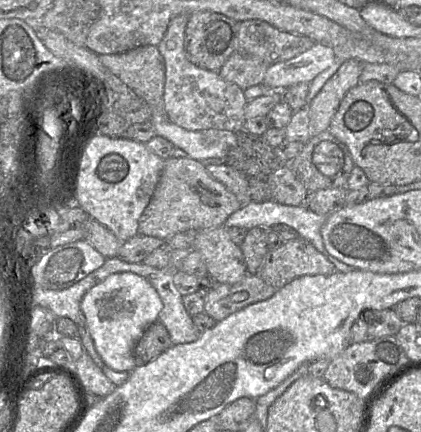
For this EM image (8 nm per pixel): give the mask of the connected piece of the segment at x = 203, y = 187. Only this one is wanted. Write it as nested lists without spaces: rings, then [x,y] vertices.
[[[189,157],[164,160],[164,166],[151,200],[139,219],[138,232],[162,240],[180,232],[198,232],[223,226],[228,217],[241,209],[236,196],[215,180],[199,161]]]

